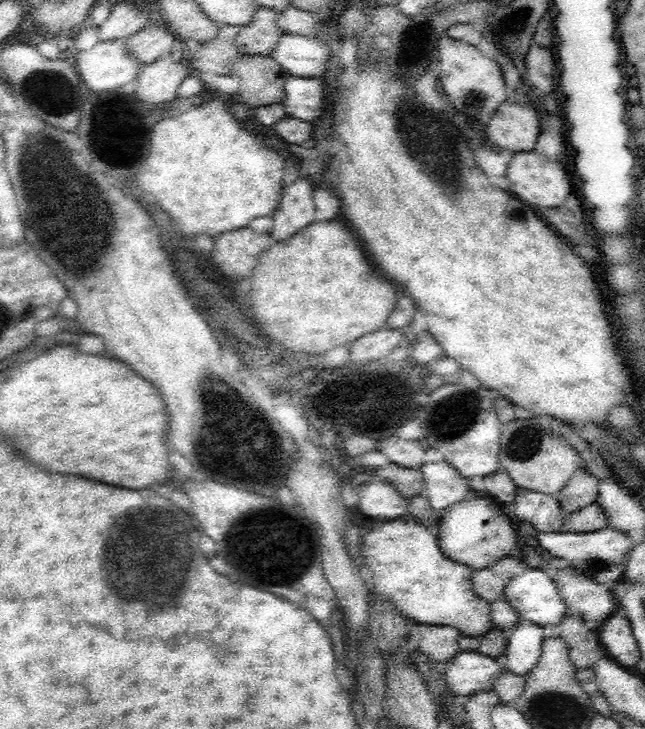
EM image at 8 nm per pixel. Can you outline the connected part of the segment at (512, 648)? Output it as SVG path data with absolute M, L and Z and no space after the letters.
M520 622L508 638L508 648L504 656L504 668L512 674L528 676L542 658L544 632L540 624Z

